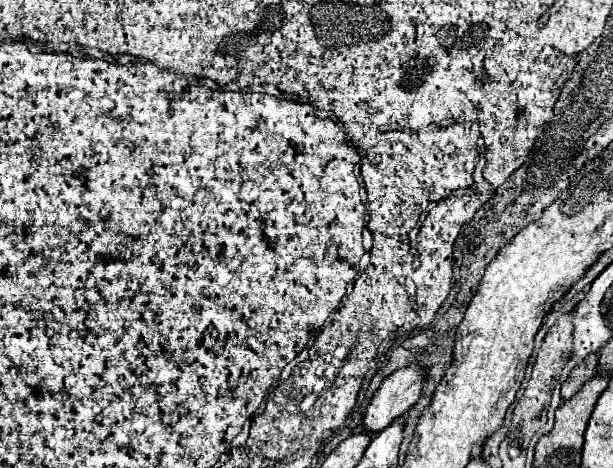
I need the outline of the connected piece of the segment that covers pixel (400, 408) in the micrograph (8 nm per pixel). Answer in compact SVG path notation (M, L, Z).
M412 364L388 376L382 382L382 386L374 392L372 402L364 412L364 430L370 436L378 434L396 418L404 416L406 410L420 398L424 376L426 370L420 364Z

